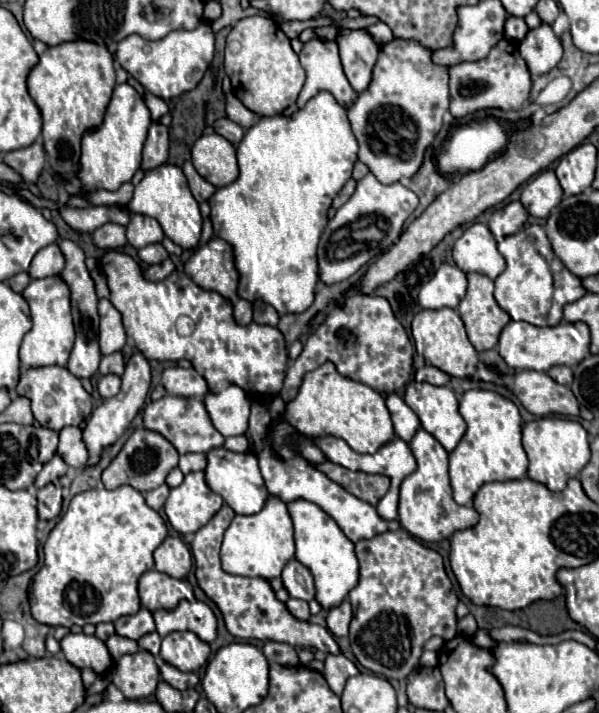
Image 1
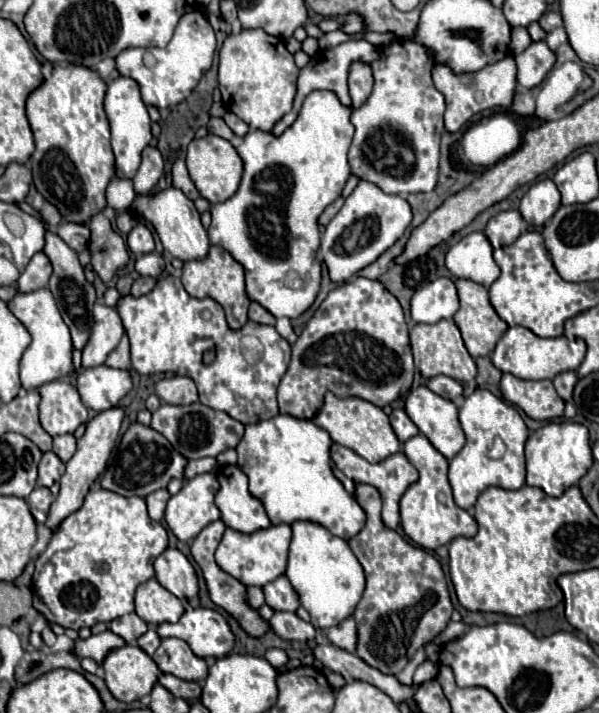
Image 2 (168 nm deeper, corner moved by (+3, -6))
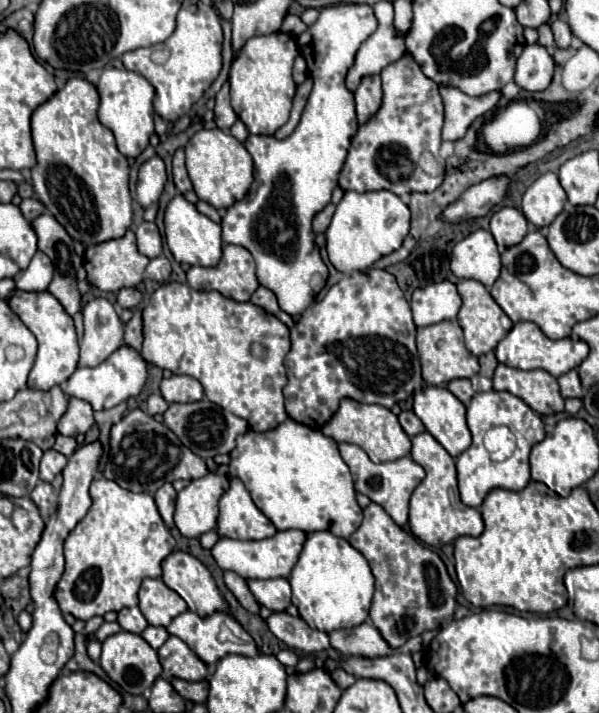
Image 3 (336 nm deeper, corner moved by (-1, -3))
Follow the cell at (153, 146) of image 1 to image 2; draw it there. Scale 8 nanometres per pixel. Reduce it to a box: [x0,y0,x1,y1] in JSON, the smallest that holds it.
[133,147,163,193]

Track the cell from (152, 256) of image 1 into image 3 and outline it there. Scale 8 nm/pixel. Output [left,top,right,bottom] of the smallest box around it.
[147,256,171,284]

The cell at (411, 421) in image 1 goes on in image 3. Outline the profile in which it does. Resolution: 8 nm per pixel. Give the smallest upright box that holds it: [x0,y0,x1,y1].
[399,412,425,436]

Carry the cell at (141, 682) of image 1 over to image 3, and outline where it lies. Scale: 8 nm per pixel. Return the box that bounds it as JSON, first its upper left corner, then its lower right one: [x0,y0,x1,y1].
[99,630,161,694]

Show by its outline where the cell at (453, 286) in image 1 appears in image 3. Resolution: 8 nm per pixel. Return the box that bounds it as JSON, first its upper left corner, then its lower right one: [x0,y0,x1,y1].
[411,280,461,326]

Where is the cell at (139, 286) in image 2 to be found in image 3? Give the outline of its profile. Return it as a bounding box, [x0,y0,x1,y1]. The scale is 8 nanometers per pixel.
[117,288,141,310]

